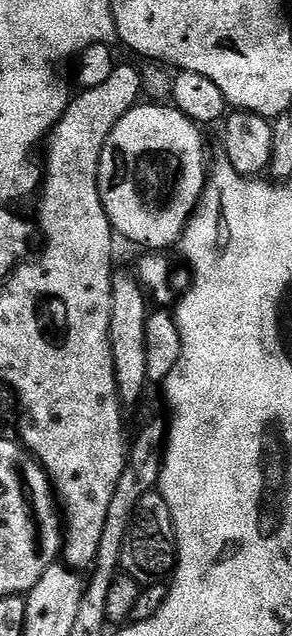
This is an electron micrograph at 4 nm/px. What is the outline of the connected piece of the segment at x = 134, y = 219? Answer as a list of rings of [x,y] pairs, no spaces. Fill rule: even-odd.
[[[146,102],[136,104],[133,110],[125,114],[125,118],[121,118],[121,122],[117,122],[117,126],[113,126],[101,150],[99,189],[111,227],[118,235],[120,232],[125,239],[147,248],[143,250],[174,249],[183,239],[183,232],[203,199],[209,175],[207,148],[203,145],[203,136],[199,132],[202,132],[200,125],[181,114],[178,108],[162,108],[159,104]]]

